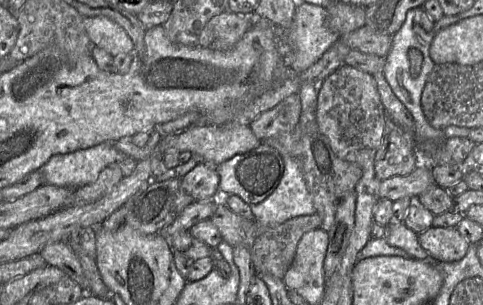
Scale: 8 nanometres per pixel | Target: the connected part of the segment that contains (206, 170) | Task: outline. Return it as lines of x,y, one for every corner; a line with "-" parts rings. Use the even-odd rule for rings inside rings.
200,162
181,179
183,189
194,201
208,201
219,195
220,177
214,165

